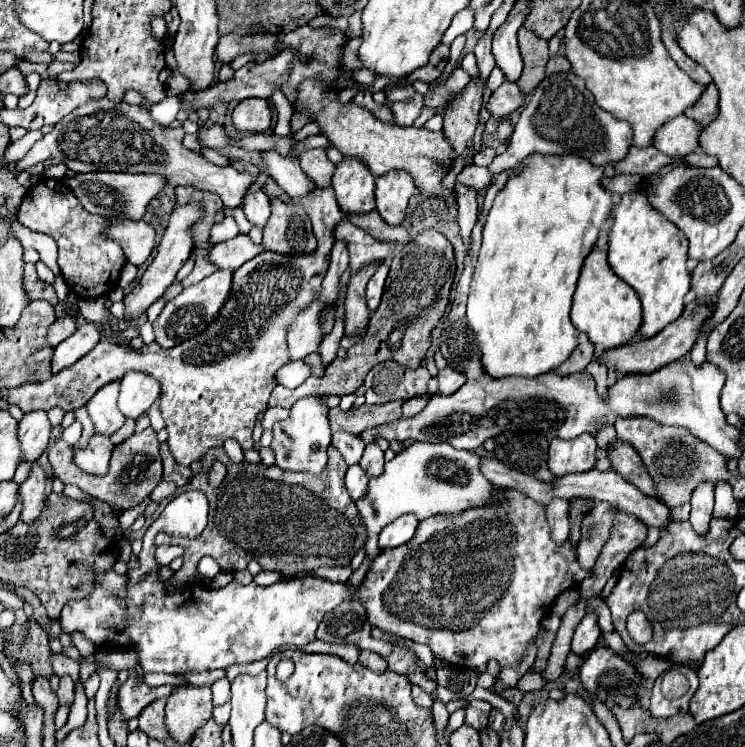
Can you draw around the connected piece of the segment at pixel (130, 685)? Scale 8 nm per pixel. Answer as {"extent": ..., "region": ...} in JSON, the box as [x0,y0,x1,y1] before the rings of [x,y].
{"extent":[116,676,174,722],"region":[[[128,676],[128,680],[118,690],[116,706],[122,714],[122,718],[128,722],[128,720],[136,718],[150,702],[154,702],[158,698],[168,698],[172,692],[174,692],[172,686],[150,688],[148,684],[142,682],[140,676]]]}

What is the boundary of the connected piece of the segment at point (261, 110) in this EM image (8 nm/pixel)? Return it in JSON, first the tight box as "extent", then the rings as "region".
{"extent":[232,98,270,132],"region":[[[246,98],[242,100],[234,112],[232,112],[232,122],[236,130],[246,130],[248,132],[266,132],[270,128],[270,108],[264,98]]]}

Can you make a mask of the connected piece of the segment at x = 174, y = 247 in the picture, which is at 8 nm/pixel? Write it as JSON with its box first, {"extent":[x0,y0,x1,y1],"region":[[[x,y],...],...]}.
{"extent":[124,204,202,322],"region":[[[186,204],[186,206],[176,208],[172,212],[170,222],[168,222],[168,226],[164,230],[164,236],[162,236],[162,240],[160,240],[160,244],[156,248],[156,256],[154,256],[152,264],[146,268],[146,272],[142,274],[142,278],[138,280],[134,290],[124,296],[124,306],[126,306],[124,308],[124,320],[126,322],[138,320],[148,310],[148,306],[154,304],[164,294],[164,290],[174,282],[178,270],[186,264],[186,260],[188,260],[188,256],[192,252],[192,236],[190,236],[188,230],[200,216],[202,216],[202,208],[198,204]]]}

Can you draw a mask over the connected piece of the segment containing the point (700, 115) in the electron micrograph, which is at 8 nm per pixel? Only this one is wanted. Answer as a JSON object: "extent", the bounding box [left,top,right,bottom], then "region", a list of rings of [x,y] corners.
{"extent":[686,84,720,126],"region":[[[708,84],[704,96],[692,108],[686,110],[686,116],[696,120],[700,126],[708,126],[718,116],[718,112],[720,112],[720,108],[718,108],[718,90],[716,90],[714,84]]]}

